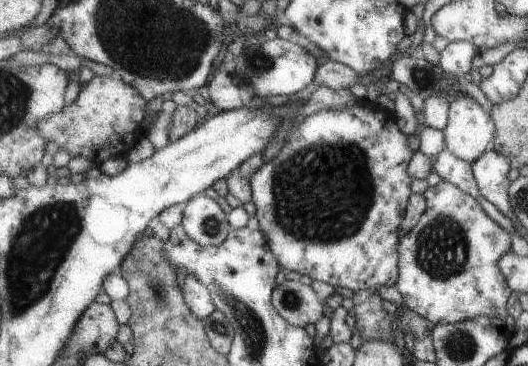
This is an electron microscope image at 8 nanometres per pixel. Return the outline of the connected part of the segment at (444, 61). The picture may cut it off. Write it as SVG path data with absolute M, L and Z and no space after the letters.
M457 40L450 42L441 53L441 64L449 75L463 78L473 71L473 59L477 57L480 47L475 42Z

